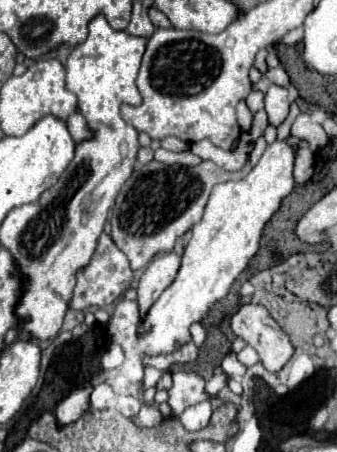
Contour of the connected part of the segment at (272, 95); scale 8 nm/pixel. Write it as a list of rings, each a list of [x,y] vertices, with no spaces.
[[[270,85],[270,89],[266,91],[266,111],[268,111],[268,121],[272,125],[280,125],[286,115],[288,115],[288,107],[290,107],[290,99],[288,99],[288,89],[280,87],[280,85]]]

